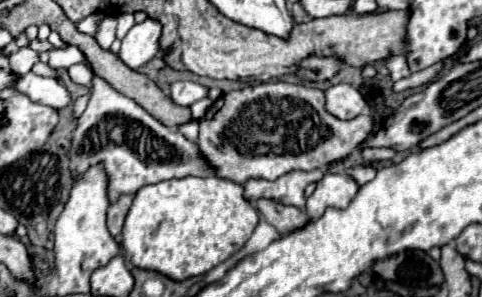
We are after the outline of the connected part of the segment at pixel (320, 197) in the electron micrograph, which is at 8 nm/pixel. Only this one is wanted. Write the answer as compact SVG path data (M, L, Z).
M327 174L321 182L317 182L315 192L307 198L305 212L311 220L321 218L327 208L347 208L349 202L355 198L359 186L347 174Z

